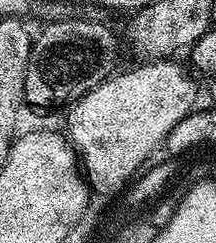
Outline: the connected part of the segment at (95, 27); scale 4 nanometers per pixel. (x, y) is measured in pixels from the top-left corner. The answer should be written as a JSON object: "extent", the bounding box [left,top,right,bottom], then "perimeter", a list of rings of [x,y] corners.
{"extent":[23,18,121,110],"perimeter":[[[61,18],[58,22],[53,22],[50,26],[45,26],[33,39],[33,47],[29,53],[29,59],[27,60],[27,76],[23,80],[23,88],[25,89],[25,102],[28,105],[38,106],[41,110],[49,110],[52,106],[62,106],[62,108],[68,107],[70,104],[77,101],[78,98],[84,98],[85,94],[89,90],[94,90],[95,87],[105,81],[118,69],[117,61],[121,58],[121,42],[117,39],[117,34],[108,26],[105,22],[96,22],[93,18]]]}

